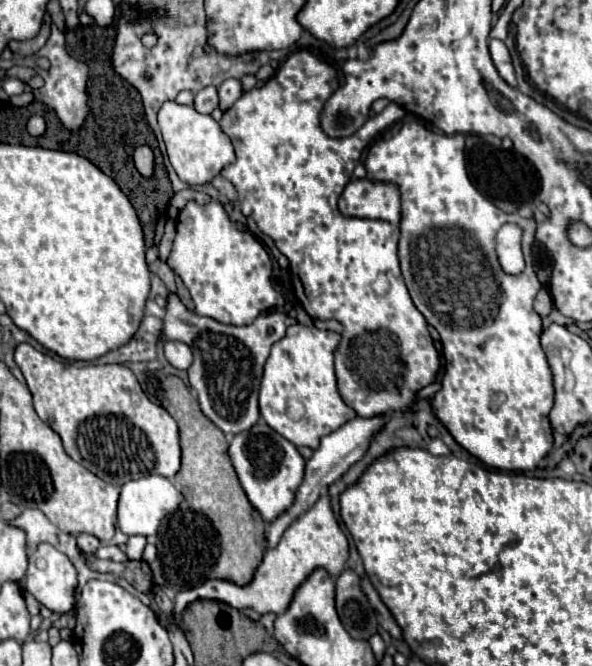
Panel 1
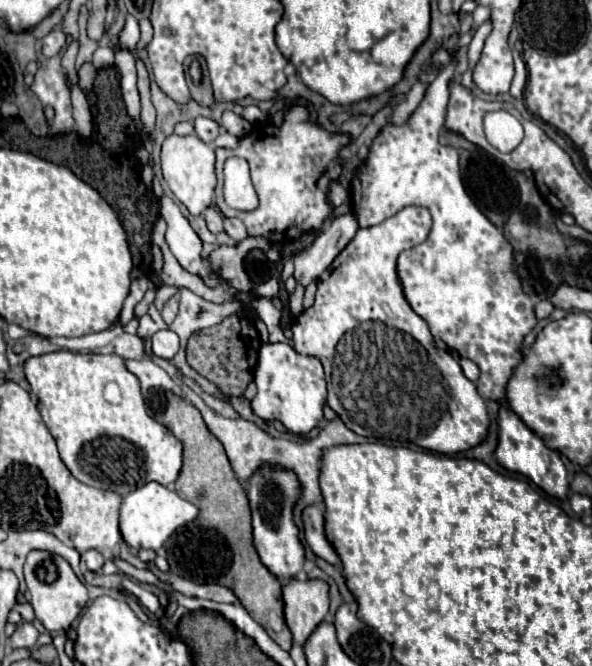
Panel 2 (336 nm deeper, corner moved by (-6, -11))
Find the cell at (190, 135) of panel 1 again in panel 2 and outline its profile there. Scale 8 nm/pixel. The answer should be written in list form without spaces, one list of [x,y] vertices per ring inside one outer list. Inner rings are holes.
[[[170,134],[162,144],[162,174],[168,188],[176,194],[176,198],[188,208],[190,214],[202,214],[214,198],[216,188],[216,172],[214,172],[216,156],[214,146],[202,142],[196,134],[178,136]]]

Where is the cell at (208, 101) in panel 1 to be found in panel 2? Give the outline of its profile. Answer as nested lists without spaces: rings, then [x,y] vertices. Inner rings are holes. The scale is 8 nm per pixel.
[[[196,118],[194,120],[194,128],[196,128],[196,134],[200,140],[212,144],[214,138],[220,134],[220,122],[212,120],[212,118]]]

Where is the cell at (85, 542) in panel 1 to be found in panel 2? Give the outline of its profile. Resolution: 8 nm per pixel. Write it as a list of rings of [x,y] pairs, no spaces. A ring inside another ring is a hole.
[[[88,550],[88,552],[82,552],[82,564],[86,564],[86,568],[88,570],[92,570],[92,572],[98,572],[100,568],[102,568],[102,564],[104,564],[104,558],[102,558],[102,554],[100,552],[96,552],[96,550]]]

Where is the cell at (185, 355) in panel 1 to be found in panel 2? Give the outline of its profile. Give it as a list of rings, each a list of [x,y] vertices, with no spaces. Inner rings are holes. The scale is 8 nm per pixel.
[[[160,330],[152,336],[152,352],[160,358],[172,360],[178,352],[178,336],[172,330]]]

